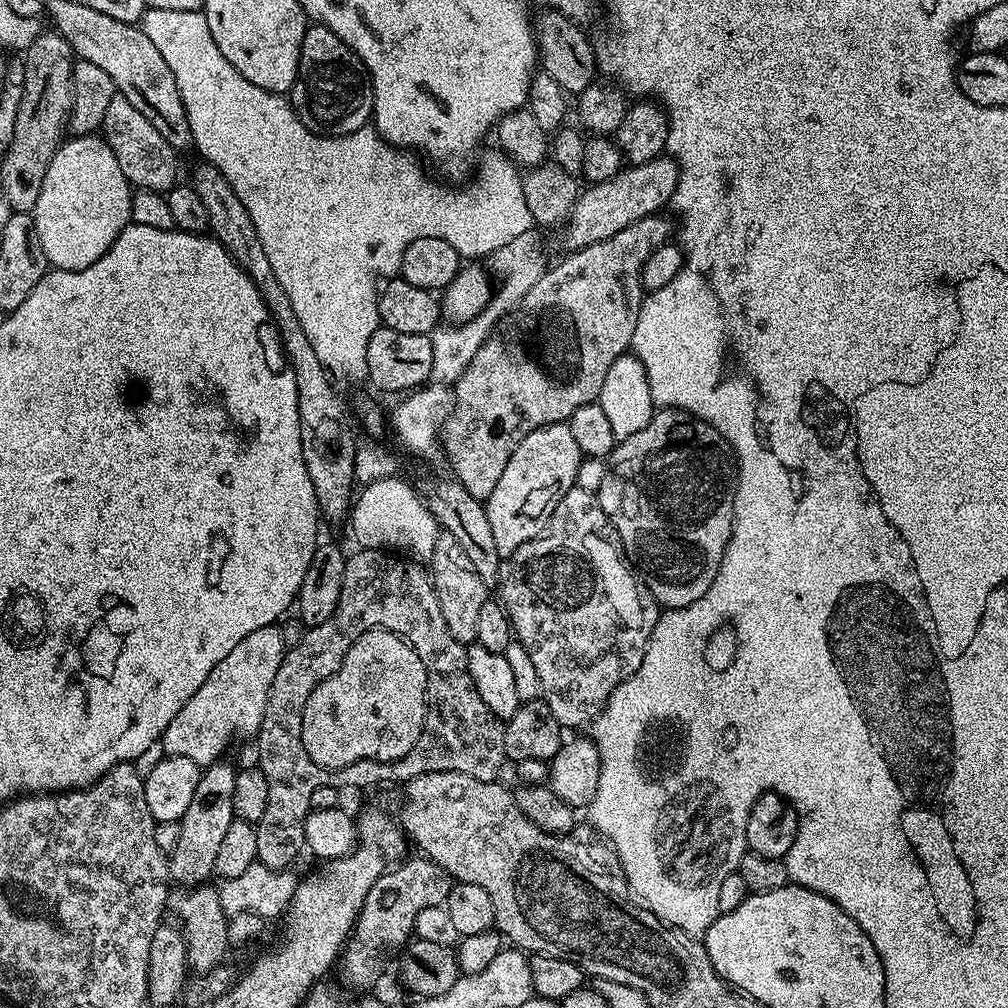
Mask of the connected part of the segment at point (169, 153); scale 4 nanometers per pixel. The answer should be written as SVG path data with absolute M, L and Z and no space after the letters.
M117 94L110 102L102 125L102 135L110 150L114 150L114 158L118 158L118 166L122 166L122 174L126 174L133 189L145 188L167 193L177 183L177 149L172 148L170 142L162 138L160 131L149 120L142 118L142 114L138 114L138 110L134 110L124 96Z

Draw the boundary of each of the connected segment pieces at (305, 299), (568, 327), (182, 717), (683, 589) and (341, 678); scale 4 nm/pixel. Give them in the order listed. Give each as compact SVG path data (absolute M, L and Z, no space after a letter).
M261 88L254 90L252 100L208 100L204 104L200 100L188 100L185 109L188 111L188 125L192 131L195 151L200 151L204 155L201 157L220 171L222 178L230 182L234 194L238 194L242 206L246 206L246 214L250 214L250 222L254 222L254 230L258 230L258 238L262 238L262 250L266 250L266 258L270 258L274 278L278 278L282 290L286 290L286 298L290 298L290 306L294 314L298 314L298 322L302 322L302 330L306 330L306 338L310 338L310 346L314 346L314 354L318 354L318 362L322 362L322 366L337 381L362 380L364 382L368 380L366 346L370 346L370 338L382 326L376 305L380 297L382 282L393 279L399 273L402 266L402 254L406 254L406 246L410 246L410 242L418 242L418 238L442 238L450 242L450 246L454 246L454 250L458 250L462 258L468 258L468 256L488 258L492 252L509 245L518 234L522 234L526 229L524 183L518 176L512 176L514 165L499 150L488 153L485 151L479 157L480 169L476 172L476 181L473 184L468 184L465 188L443 188L442 185L435 184L424 173L423 166L415 160L417 157L411 151L397 148L395 144L383 143L375 127L365 126L345 136L321 134L319 131L306 127L300 121L299 114L292 109L291 103L283 95L267 92Z
M657 214L647 216L626 226L626 230L618 230L618 234L614 234L602 242L594 242L585 248L569 251L567 253L569 256L565 260L558 261L553 268L551 265L541 274L538 282L534 282L534 286L530 286L530 290L526 290L526 294L520 305L516 307L515 312L511 313L493 331L492 335L486 338L482 350L478 350L478 354L474 354L474 362L470 362L470 366L466 366L466 370L457 378L452 388L452 402L448 415L444 417L444 424L440 427L440 447L443 459L448 459L448 464L452 467L451 475L462 486L466 486L466 490L470 490L470 494L474 494L474 498L487 502L490 494L494 494L494 486L498 483L498 478L502 478L502 470L506 470L506 462L510 462L510 454L514 454L514 450L518 450L518 442L522 442L522 438L526 438L526 434L530 434L542 426L565 423L574 414L574 410L578 410L578 406L595 404L599 401L602 382L606 379L606 370L610 370L610 366L614 366L617 358L629 351L632 343L636 319L640 313L642 299L640 275L644 269L644 263L648 261L650 254L655 252L658 246L669 243L673 236L673 221L671 224L664 214Z
M271 624L246 634L246 638L210 670L210 678L194 690L194 698L190 698L190 702L174 714L174 722L166 726L162 737L165 756L190 758L190 762L207 766L223 757L220 755L231 746L236 735L255 737L268 705L270 686L274 686L274 674L278 674L286 651L284 636L278 629L276 624Z
M660 408L653 411L650 422L646 422L646 426L642 426L642 430L638 430L638 434L630 434L630 438L619 441L612 451L610 467L602 478L598 499L606 518L610 518L610 522L624 547L624 554L638 573L647 595L649 592L661 604L659 606L661 609L690 606L690 602L698 602L698 598L702 598L702 594L706 594L706 590L710 590L714 578L718 575L718 566L722 566L722 558L726 554L726 546L730 542L730 534L732 533L734 498L736 497L736 470L736 451L730 446L730 442L726 442L726 438L722 438L719 430L707 424L705 420L698 420L689 412L683 412L677 408Z
M372 628L370 631L364 631L362 635L351 644L350 650L343 656L338 670L324 679L318 684L307 696L306 706L303 707L302 714L302 732L303 734L324 734L324 754L326 754L326 762L332 762L335 768L342 768L352 765L360 759L376 760L382 763L396 763L401 760L409 751L417 744L418 738L424 729L425 714L427 712L427 696L428 696L428 675L425 667L422 665L421 658L418 657L412 645L408 644L403 637L392 631L386 631L384 628Z

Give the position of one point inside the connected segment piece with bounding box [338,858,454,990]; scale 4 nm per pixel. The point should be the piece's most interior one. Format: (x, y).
(388, 917)

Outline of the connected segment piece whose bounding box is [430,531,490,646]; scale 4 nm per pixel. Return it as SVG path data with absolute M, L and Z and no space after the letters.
M441 531L434 546L434 554L430 557L430 575L440 603L439 612L446 618L450 634L454 634L462 645L473 643L478 634L478 613L482 602L489 599L490 592L482 578L478 578L474 566L470 566L470 558L466 558L462 546L458 546L458 538L449 532Z

